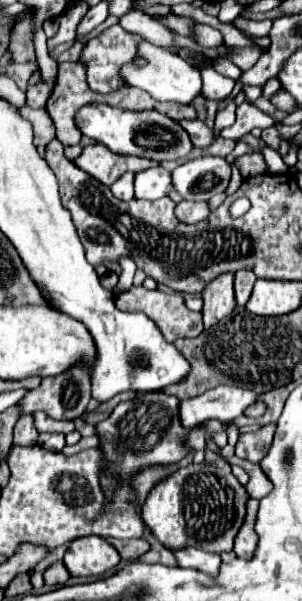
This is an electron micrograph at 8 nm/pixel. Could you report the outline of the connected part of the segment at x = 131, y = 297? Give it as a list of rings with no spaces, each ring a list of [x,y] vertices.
[[[132,285],[128,291],[114,295],[114,303],[122,311],[142,311],[148,315],[170,343],[180,337],[198,337],[202,333],[202,313],[186,309],[180,295]]]

